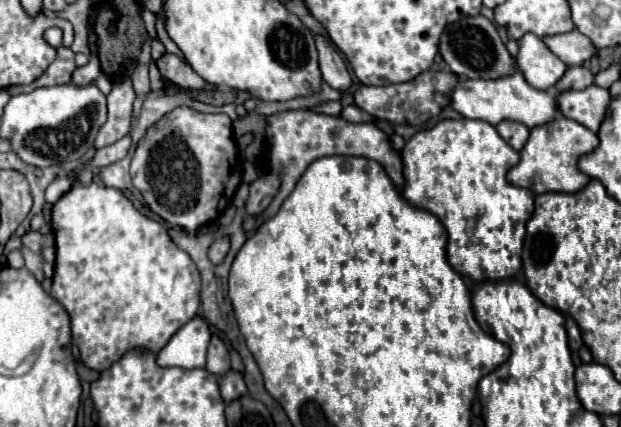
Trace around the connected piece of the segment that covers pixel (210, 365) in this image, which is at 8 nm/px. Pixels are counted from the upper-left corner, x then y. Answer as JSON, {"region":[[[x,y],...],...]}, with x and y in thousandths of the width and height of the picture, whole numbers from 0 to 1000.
{"region":[[[343,782],[340,801],[337,801],[337,820],[333,820],[333,867],[340,876],[359,876],[372,862],[369,852],[369,829],[366,829],[366,810],[359,806],[359,796]]]}

